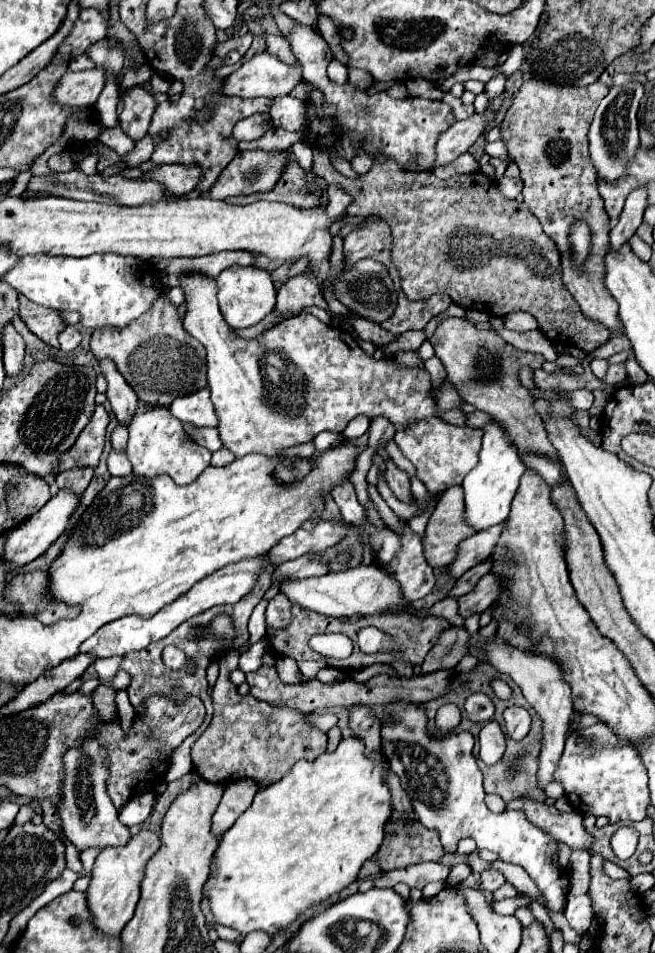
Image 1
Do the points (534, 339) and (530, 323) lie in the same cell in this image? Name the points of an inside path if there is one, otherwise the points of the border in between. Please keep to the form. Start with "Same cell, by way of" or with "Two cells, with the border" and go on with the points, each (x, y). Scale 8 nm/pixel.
Two cells, with the border (502, 318), (502, 322), (504, 322), (504, 326), (508, 330), (527, 332), (528, 330), (538, 329)

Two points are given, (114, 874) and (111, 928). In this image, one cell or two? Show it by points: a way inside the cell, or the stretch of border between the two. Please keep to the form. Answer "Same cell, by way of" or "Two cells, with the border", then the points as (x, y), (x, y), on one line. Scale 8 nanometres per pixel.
Same cell, by way of (119, 904)

